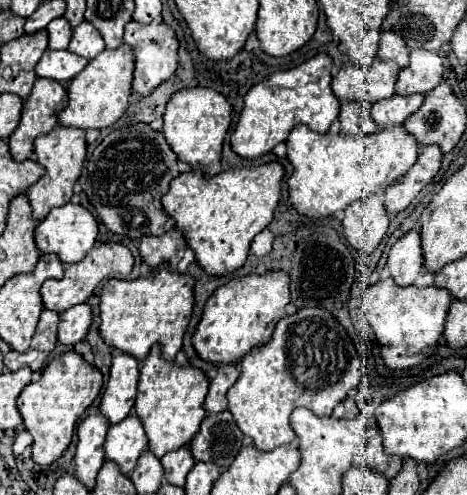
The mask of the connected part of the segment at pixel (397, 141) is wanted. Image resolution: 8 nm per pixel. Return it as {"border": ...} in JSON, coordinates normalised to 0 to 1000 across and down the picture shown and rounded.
{"border":[[[636,251],[619,279],[615,279],[615,319],[627,331],[627,352],[615,364],[619,372],[619,408],[636,420],[636,428],[662,436],[662,440],[692,440],[709,436],[726,424],[739,424],[747,412],[764,404],[782,404],[794,392],[829,380],[837,368],[846,368],[859,352],[867,352],[889,327],[893,327],[893,283],[876,275],[867,255],[850,259],[816,259],[812,267],[799,267],[790,275],[739,275],[739,271],[679,271],[662,263],[657,255]]]}

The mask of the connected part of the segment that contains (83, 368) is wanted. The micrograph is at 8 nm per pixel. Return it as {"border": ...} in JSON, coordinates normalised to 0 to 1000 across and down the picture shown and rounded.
{"border":[[[161,707],[135,711],[122,723],[113,723],[96,739],[88,768],[54,780],[54,788],[36,808],[36,820],[49,840],[54,865],[71,881],[71,929],[79,937],[105,941],[135,917],[135,909],[152,897],[165,848],[208,804],[216,780],[221,780],[216,747],[191,735]]]}

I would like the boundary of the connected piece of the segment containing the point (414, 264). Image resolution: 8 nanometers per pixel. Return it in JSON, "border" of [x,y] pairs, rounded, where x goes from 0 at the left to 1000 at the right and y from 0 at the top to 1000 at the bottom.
{"border":[[[893,461],[876,465],[837,497],[829,533],[854,578],[876,578],[893,566],[897,549],[910,541],[910,525],[901,517],[901,469]]]}

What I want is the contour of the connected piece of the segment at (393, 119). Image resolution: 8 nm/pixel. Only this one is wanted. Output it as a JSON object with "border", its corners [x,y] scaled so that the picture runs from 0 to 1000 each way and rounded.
{"border":[[[842,190],[837,202],[816,202],[799,210],[794,234],[812,255],[846,255],[863,251],[876,230],[884,230],[906,206],[906,194],[850,194]]]}

